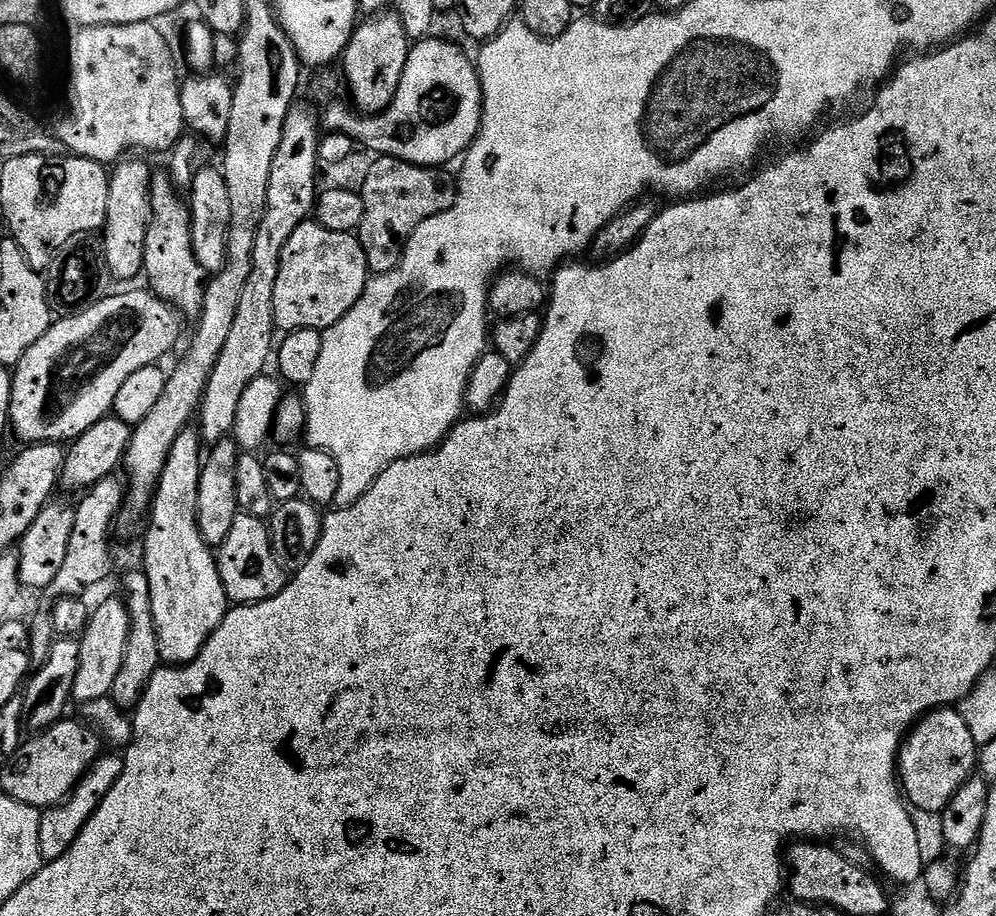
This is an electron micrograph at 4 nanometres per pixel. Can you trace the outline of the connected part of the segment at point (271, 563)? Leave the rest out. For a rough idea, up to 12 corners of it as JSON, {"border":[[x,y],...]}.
{"border":[[236,515],[215,557],[233,605],[282,594],[269,525]]}

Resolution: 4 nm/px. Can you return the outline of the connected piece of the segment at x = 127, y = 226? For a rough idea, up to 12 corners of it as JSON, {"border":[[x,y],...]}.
{"border":[[125,158],[108,178],[102,247],[113,281],[144,270],[154,168]]}

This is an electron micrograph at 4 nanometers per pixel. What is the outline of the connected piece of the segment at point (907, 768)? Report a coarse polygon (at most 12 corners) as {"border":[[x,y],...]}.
{"border":[[955,707],[920,717],[898,779],[917,813],[939,814],[978,768]]}

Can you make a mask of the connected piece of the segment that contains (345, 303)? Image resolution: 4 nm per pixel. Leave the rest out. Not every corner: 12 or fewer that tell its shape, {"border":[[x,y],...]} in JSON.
{"border":[[309,218],[280,255],[274,318],[334,326],[370,273],[359,235]]}

